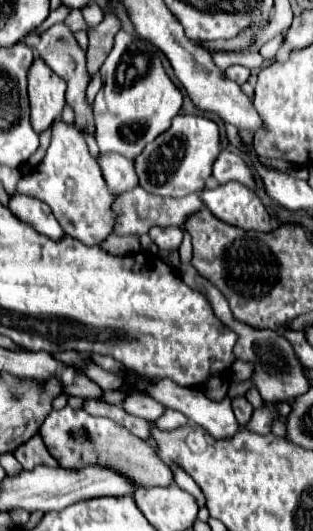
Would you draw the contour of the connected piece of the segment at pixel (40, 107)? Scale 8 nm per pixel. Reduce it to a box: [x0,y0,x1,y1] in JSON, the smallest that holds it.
[29,60,65,134]

